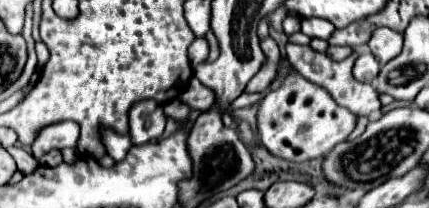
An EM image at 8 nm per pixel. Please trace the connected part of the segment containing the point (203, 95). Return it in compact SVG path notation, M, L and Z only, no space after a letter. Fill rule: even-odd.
M193 76L190 80L192 81L181 94L180 100L193 110L208 111L210 107L214 107L216 93L210 87L204 87L196 77Z

